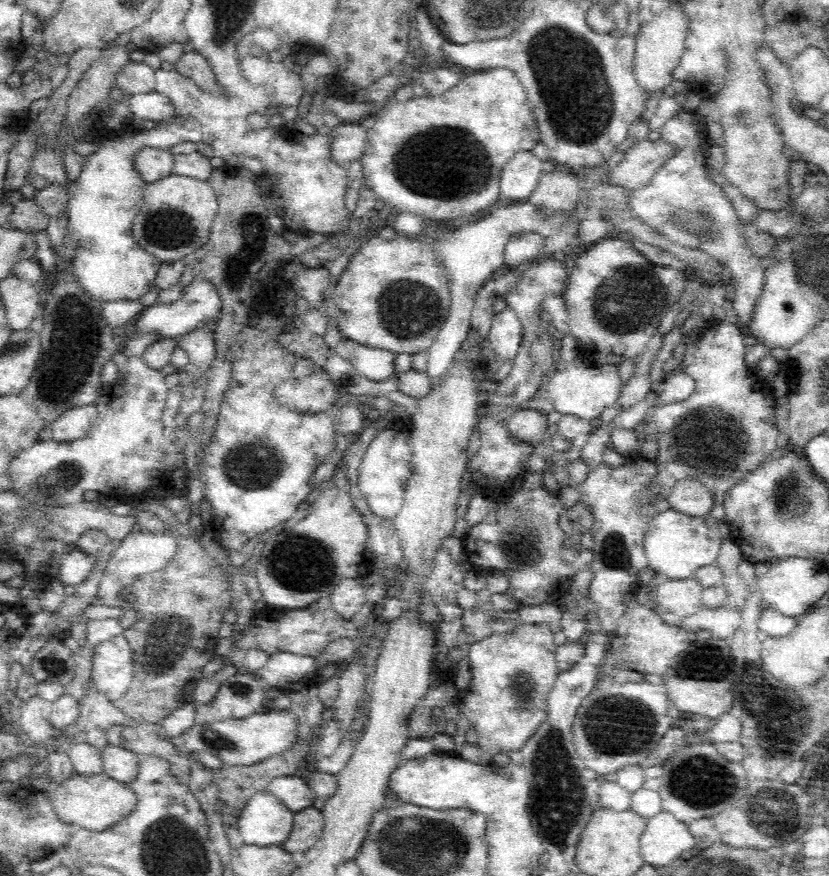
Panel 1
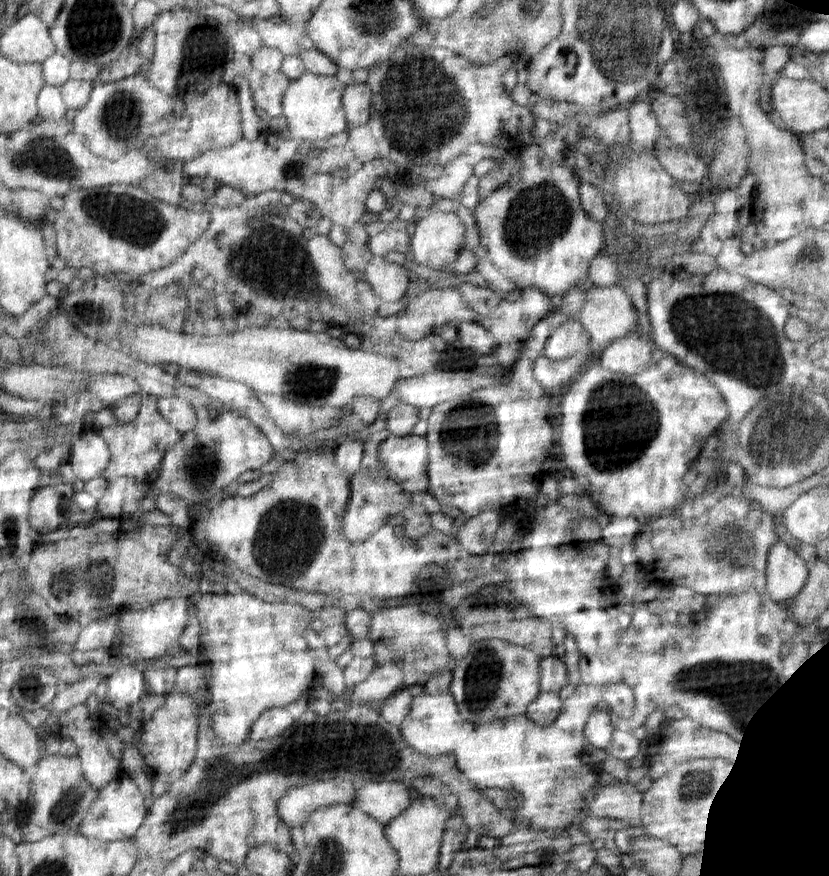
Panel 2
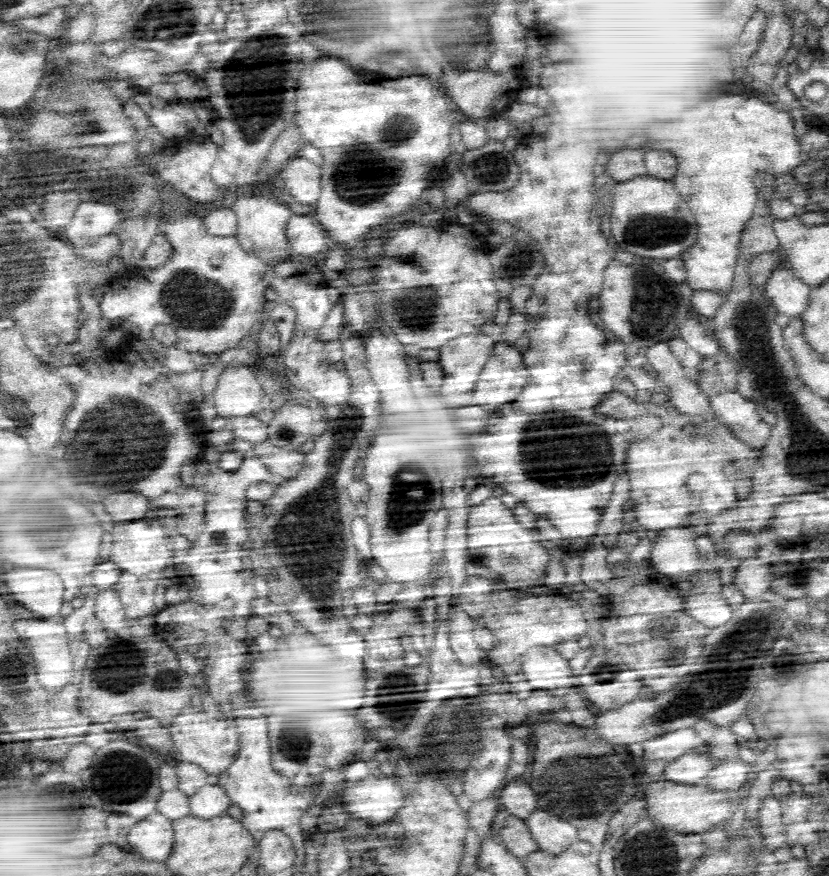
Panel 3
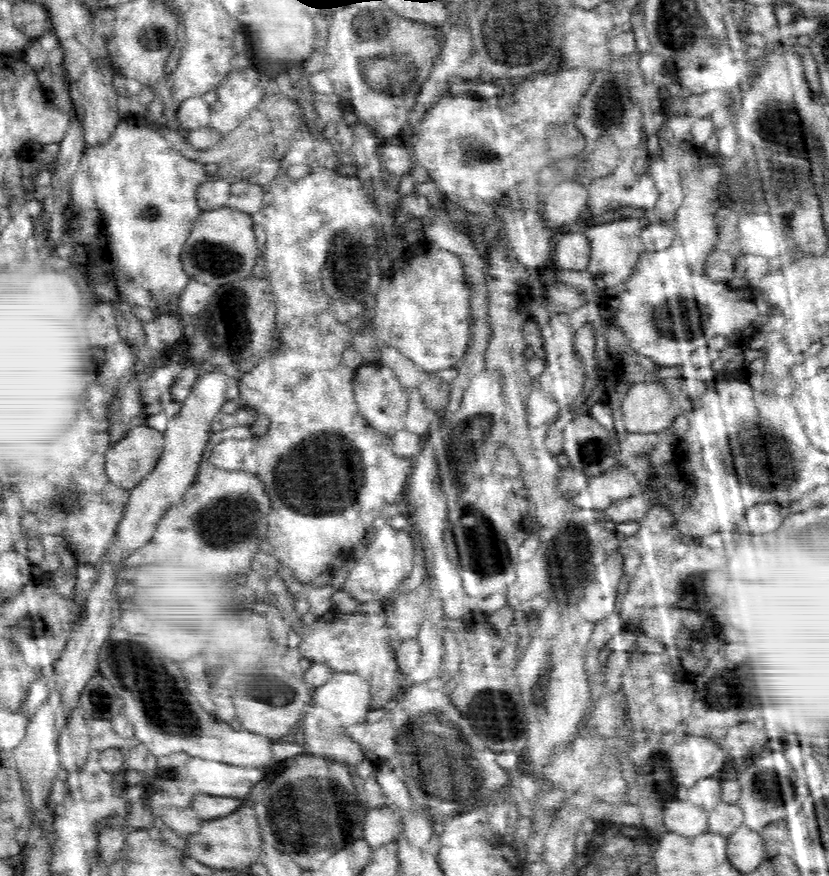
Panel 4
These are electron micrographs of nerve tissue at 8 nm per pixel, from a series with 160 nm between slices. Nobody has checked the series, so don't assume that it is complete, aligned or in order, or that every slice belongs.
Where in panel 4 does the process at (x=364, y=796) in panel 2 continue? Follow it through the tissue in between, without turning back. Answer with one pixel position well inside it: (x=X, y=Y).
(x=98, y=325)

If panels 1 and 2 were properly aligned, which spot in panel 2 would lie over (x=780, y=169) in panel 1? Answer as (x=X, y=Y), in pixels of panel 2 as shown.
(x=702, y=111)

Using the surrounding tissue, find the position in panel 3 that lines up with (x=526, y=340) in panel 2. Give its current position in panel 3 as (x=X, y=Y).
(x=315, y=279)

